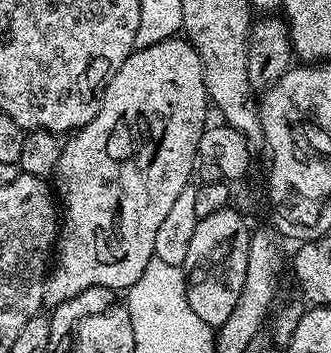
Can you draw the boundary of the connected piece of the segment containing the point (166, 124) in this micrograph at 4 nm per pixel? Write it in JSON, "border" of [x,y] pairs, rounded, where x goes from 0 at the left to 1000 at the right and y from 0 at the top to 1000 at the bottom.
{"border":[[[559,105],[498,110],[471,127],[420,133],[387,159],[375,184],[363,184],[363,195],[350,195],[350,218],[338,218],[338,229],[326,229],[290,331],[278,331],[278,343],[266,343],[266,354],[236,363],[190,402],[181,456],[157,499],[157,530],[181,567],[181,663],[169,691],[169,720],[157,734],[157,765],[139,793],[139,827],[127,844],[130,861],[142,873],[160,875],[181,867],[193,853],[230,841],[230,830],[242,830],[278,807],[314,807],[356,830],[372,819],[387,819],[411,796],[423,796],[423,773],[435,773],[435,762],[465,731],[471,660],[483,649],[483,635],[492,632],[498,609],[520,595],[532,558],[544,558],[544,547],[559,530],[577,527],[580,499],[592,484],[592,453],[601,448],[598,402],[610,374],[628,357],[622,303],[628,314],[628,272],[616,241],[610,176],[586,130],[574,125],[574,113]]]}

